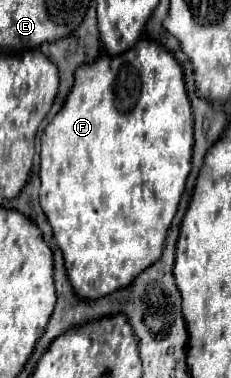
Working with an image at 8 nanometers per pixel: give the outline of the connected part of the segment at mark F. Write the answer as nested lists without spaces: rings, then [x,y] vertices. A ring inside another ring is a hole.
[[[142,38],[134,48],[122,52],[120,56],[104,54],[96,62],[84,64],[76,70],[76,82],[74,82],[72,92],[68,94],[62,110],[46,126],[46,130],[40,138],[40,160],[42,160],[40,162],[40,180],[42,180],[40,204],[54,230],[54,240],[64,254],[68,278],[74,286],[74,292],[80,298],[96,300],[96,298],[108,296],[108,294],[128,286],[128,282],[132,282],[132,278],[136,278],[136,274],[140,274],[140,270],[144,270],[144,268],[152,266],[152,262],[160,260],[168,226],[172,224],[172,218],[178,210],[180,198],[186,188],[186,178],[192,170],[192,148],[194,148],[194,116],[192,116],[192,108],[190,108],[186,84],[184,84],[184,72],[166,48],[162,48],[160,44],[156,44],[152,40]]]

